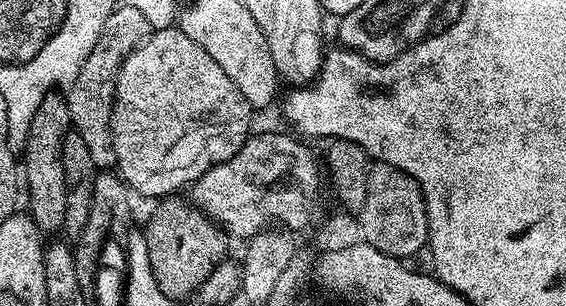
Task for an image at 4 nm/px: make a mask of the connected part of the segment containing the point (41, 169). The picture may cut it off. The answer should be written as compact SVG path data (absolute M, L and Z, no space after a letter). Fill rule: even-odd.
M60 92L49 93L35 111L35 119L31 119L31 127L27 131L27 143L23 150L23 185L29 188L29 206L27 212L39 227L42 235L53 235L65 223L67 211L67 179L63 175L63 135L71 131L69 106Z

